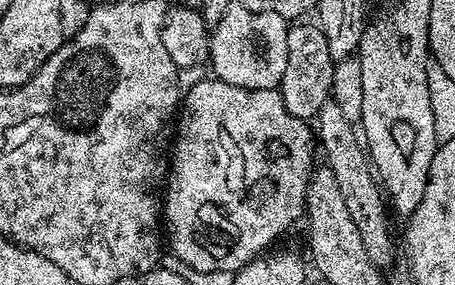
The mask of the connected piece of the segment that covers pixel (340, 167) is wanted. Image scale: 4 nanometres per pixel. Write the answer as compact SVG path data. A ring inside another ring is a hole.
M328 99L322 105L317 118L317 139L321 141L327 161L326 166L333 171L334 179L344 196L345 207L352 216L353 224L360 232L361 243L364 244L365 253L369 257L371 265L380 269L390 268L395 259L393 253L393 239L391 237L391 225L389 223L389 210L382 188L378 183L370 158L354 124L342 114L341 107Z

